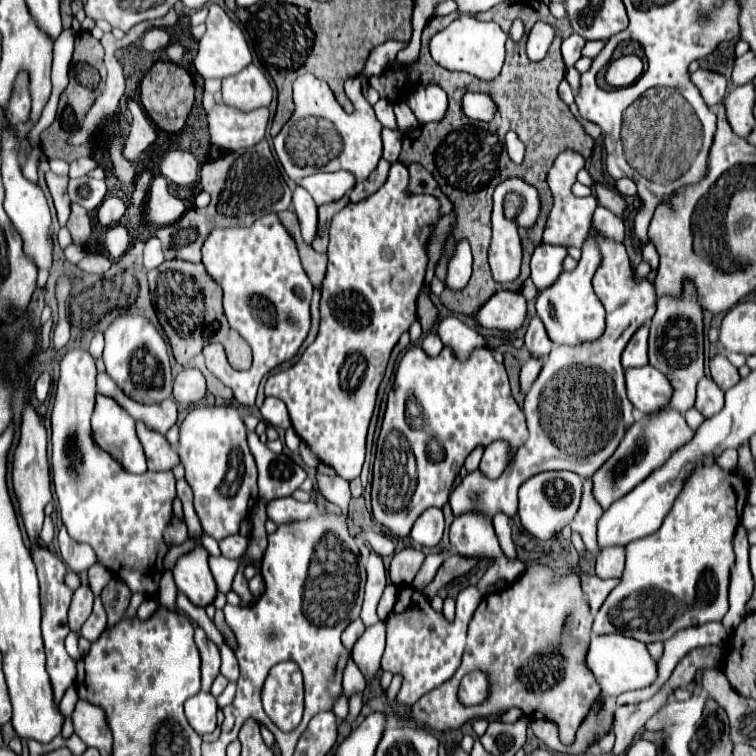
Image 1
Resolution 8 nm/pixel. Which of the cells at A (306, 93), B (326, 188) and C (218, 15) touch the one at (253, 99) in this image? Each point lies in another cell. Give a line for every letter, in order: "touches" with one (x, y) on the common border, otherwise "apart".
A: apart
B: apart
C: touches (237, 72)

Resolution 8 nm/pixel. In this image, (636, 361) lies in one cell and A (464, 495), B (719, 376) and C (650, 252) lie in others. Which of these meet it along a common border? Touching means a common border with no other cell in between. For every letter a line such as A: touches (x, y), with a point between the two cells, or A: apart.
A: touches (627, 344)
B: apart
C: apart

